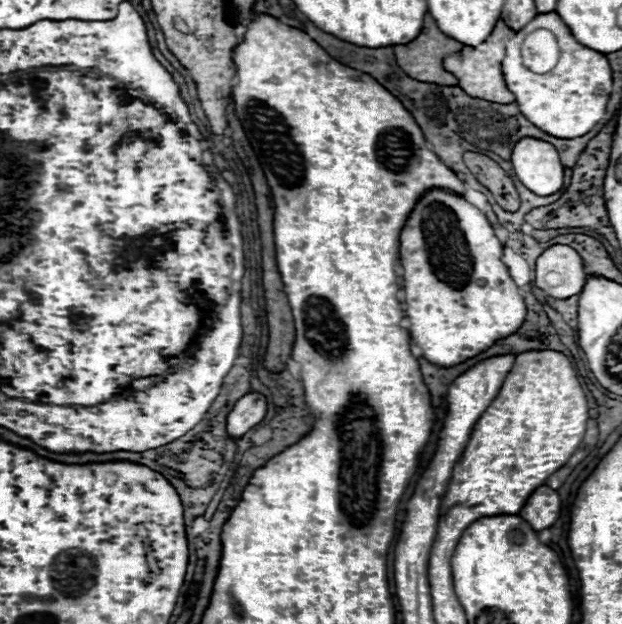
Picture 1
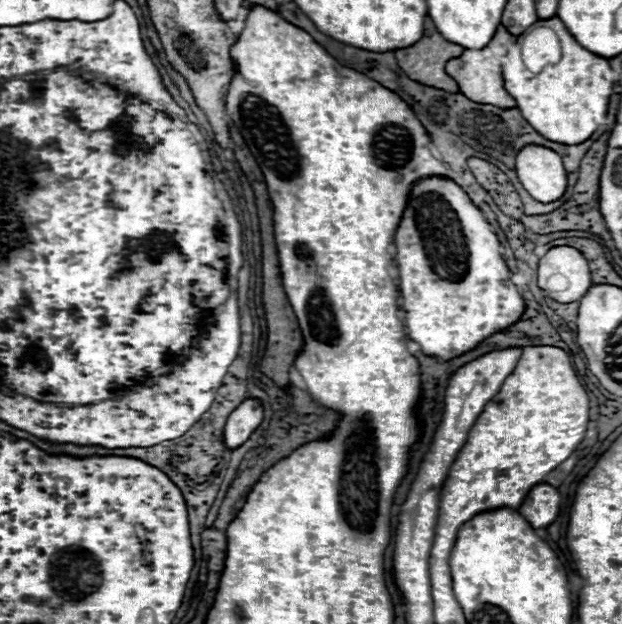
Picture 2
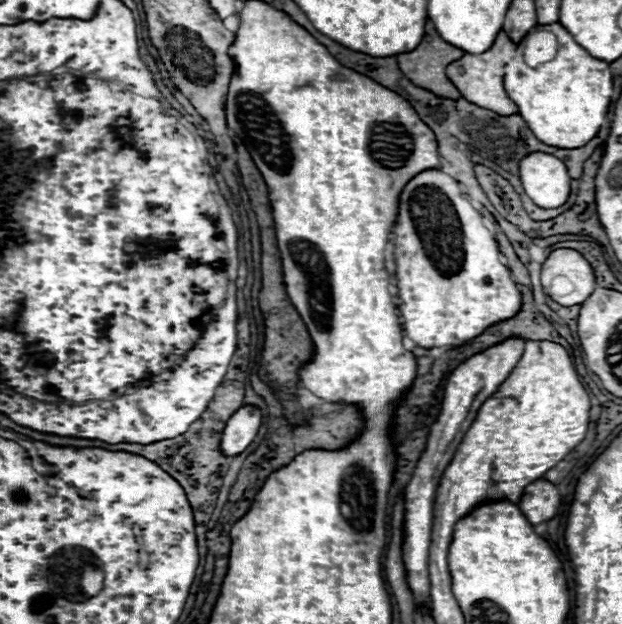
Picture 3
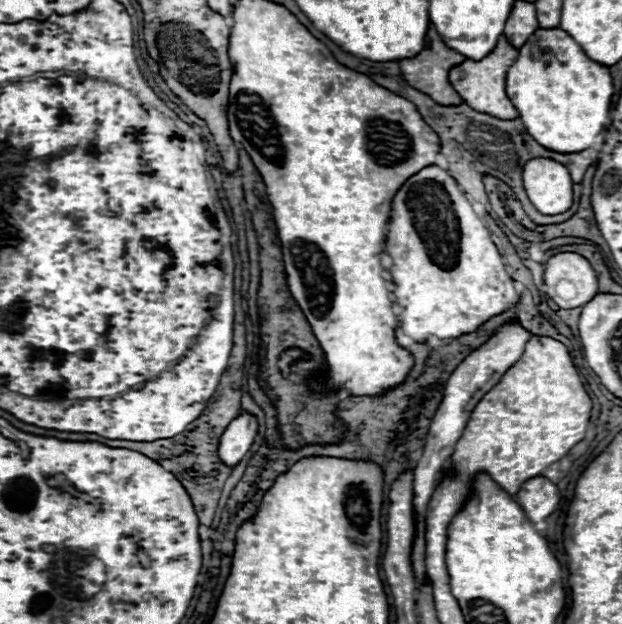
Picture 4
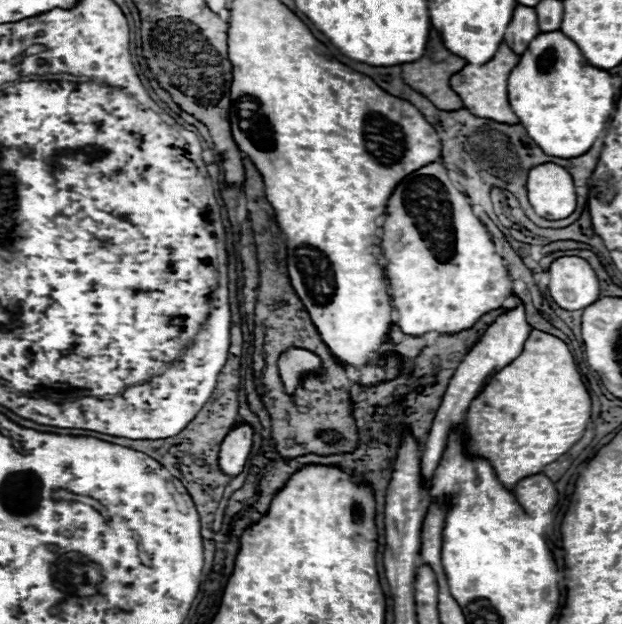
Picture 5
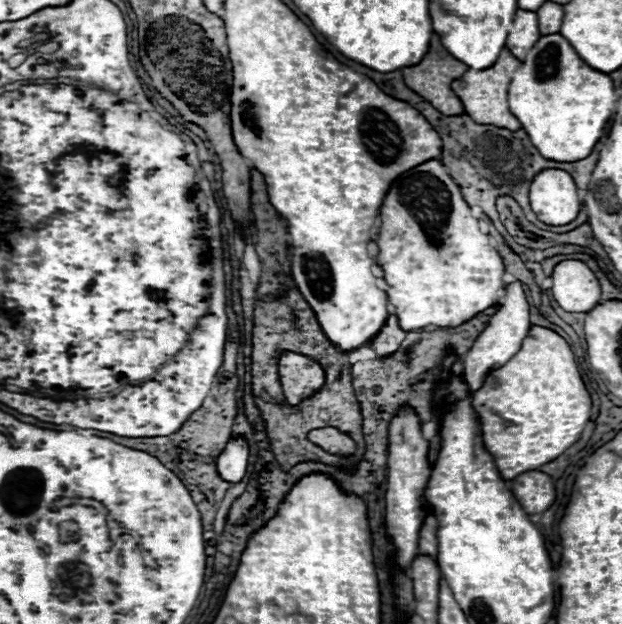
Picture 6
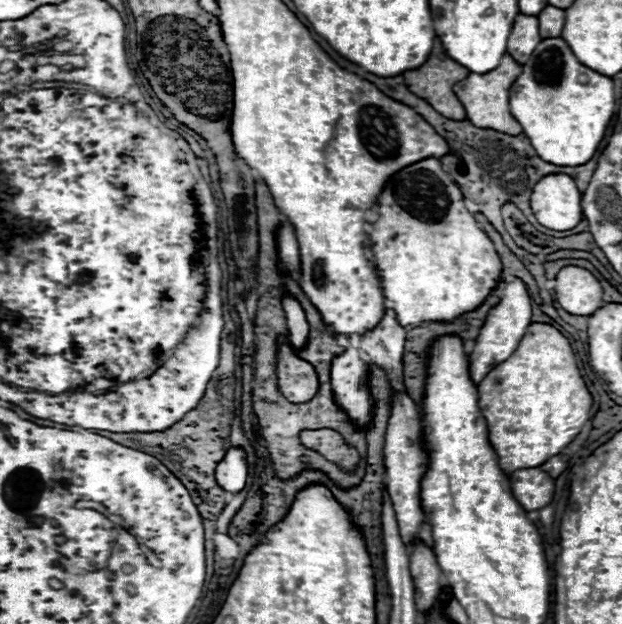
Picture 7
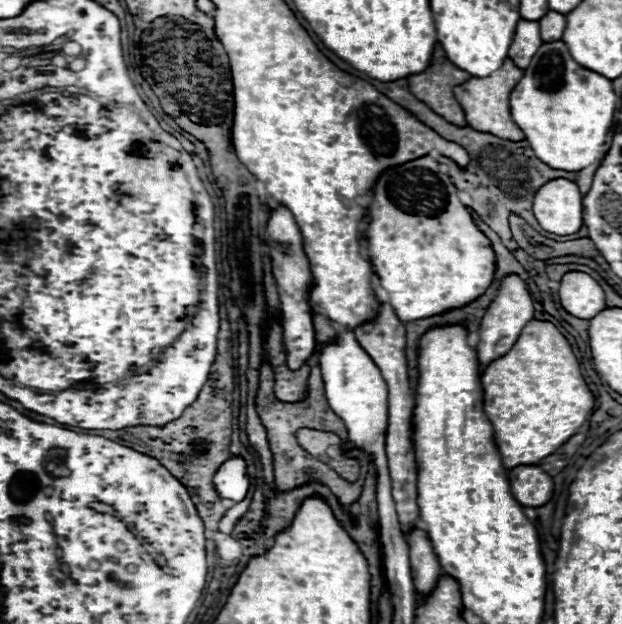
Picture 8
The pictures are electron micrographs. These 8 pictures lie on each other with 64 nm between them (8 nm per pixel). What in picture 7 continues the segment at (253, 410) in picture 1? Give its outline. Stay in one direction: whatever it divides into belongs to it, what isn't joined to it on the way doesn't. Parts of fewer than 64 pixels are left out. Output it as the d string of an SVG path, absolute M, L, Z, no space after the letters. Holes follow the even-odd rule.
M230 448L222 462L216 466L216 480L218 484L228 492L238 492L246 484L248 464L246 464L246 452L242 448Z

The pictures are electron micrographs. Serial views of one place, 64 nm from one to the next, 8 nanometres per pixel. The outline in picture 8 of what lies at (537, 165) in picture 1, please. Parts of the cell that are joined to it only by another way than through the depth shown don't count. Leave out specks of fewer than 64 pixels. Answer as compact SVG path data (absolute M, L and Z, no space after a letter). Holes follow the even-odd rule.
M566 178L542 184L534 194L532 210L538 224L554 234L574 234L582 226L582 194Z

